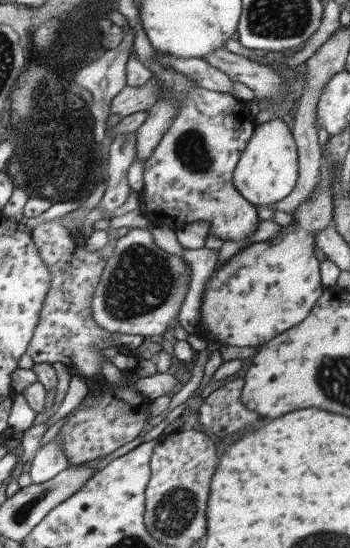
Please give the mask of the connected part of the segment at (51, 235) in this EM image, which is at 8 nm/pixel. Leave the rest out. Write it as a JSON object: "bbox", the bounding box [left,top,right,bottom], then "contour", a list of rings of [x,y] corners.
{"bbox":[26,222,111,377],"contour":[[[44,222],[31,231],[31,239],[37,247],[37,254],[49,271],[50,287],[45,299],[42,300],[36,329],[30,338],[26,353],[33,363],[51,364],[58,361],[76,369],[82,377],[96,375],[99,373],[100,361],[109,361],[98,352],[98,349],[111,346],[106,340],[111,332],[95,325],[90,309],[92,295],[106,260],[102,258],[100,250],[84,250],[84,239],[68,234],[69,231],[58,223]]]}

